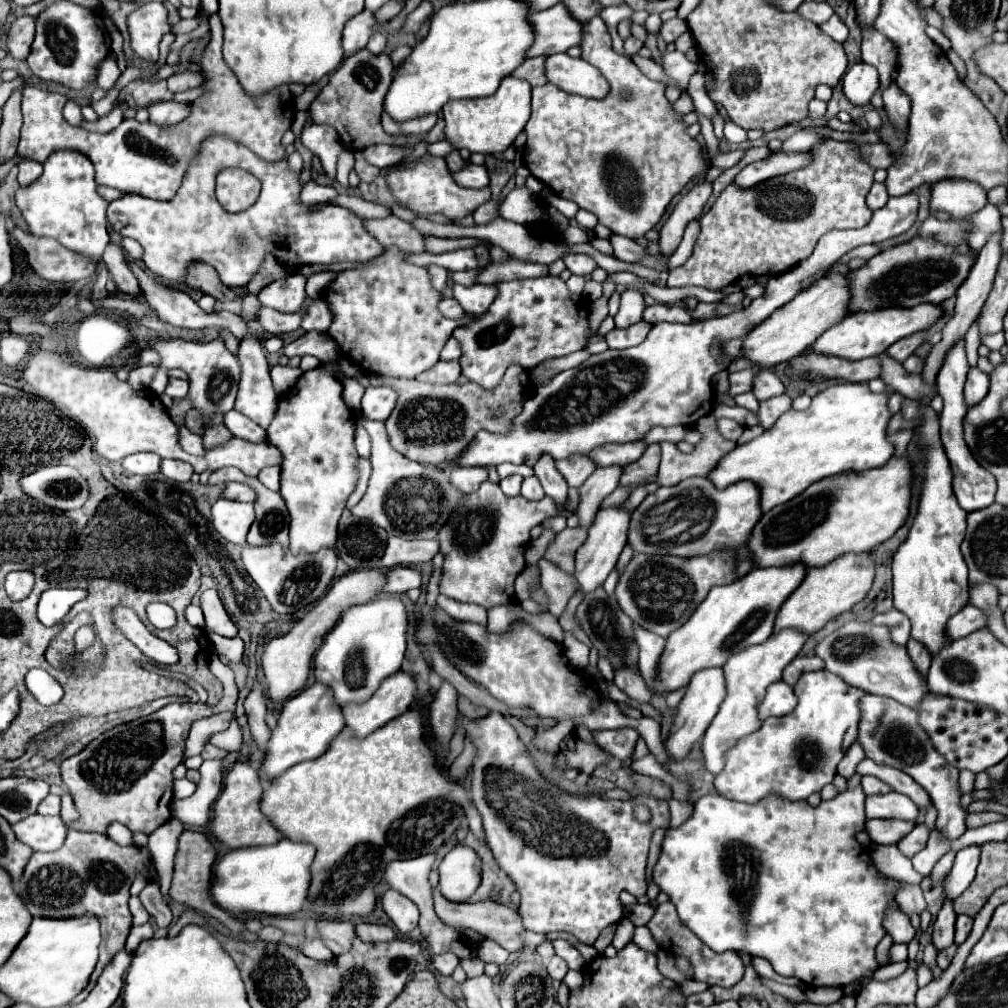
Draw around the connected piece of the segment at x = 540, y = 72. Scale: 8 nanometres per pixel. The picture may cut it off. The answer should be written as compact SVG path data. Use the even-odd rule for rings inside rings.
M538 56L538 58L528 58L520 68L516 68L512 72L512 76L516 78L522 78L526 80L530 86L542 86L546 84L546 74L544 74L544 56Z

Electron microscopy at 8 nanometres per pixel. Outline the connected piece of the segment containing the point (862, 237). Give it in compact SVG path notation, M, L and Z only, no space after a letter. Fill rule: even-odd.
M906 194L900 198L890 198L888 204L874 212L868 226L858 230L832 230L824 234L814 254L794 266L792 270L772 276L768 280L768 294L752 300L752 304L740 312L732 312L724 318L700 320L692 324L654 324L648 338L628 350L606 350L604 354L590 356L578 368L560 372L548 384L538 386L536 394L524 402L522 414L514 418L512 428L506 434L490 434L480 430L474 436L474 442L462 450L458 462L440 462L430 464L436 470L450 470L452 466L498 466L502 462L534 466L542 454L550 454L554 460L568 458L570 454L588 454L592 448L608 442L634 442L640 440L652 426L694 426L702 416L712 412L714 388L712 378L726 370L730 358L714 358L710 354L712 342L744 338L756 324L764 322L774 310L790 302L802 288L800 282L808 276L826 274L828 268L838 262L846 252L862 244L880 244L888 238L900 236L916 220L918 196ZM614 362L630 362L630 386L628 386L628 368L624 376L616 376L606 368ZM624 434L624 438L620 438ZM630 434L630 438L626 438Z

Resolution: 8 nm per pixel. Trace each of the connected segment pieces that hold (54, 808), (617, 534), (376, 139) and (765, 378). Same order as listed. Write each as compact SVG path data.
M48 794L42 804L38 806L38 814L48 814L48 816L58 816L60 814L60 796Z
M608 506L602 508L596 518L594 524L588 530L588 538L586 542L576 550L576 568L574 568L574 578L580 584L580 592L588 594L592 590L596 590L606 576L612 572L612 568L616 566L616 560L622 552L622 548L628 542L628 526L630 526L630 516L632 512L626 510L624 506Z
M360 50L352 56L348 56L340 68L332 74L330 82L324 86L320 96L312 102L312 120L324 122L336 128L342 144L350 150L364 150L374 144L402 144L402 146L416 146L418 142L438 142L444 140L444 120L440 118L436 126L430 130L430 134L424 134L424 138L414 136L398 136L386 134L380 124L380 108L384 102L384 96L390 86L390 58L386 54L372 54L370 50Z
M760 368L758 374L754 376L752 392L762 402L762 400L768 400L772 396L784 394L784 384L780 382L780 378L774 372L770 372L768 368Z

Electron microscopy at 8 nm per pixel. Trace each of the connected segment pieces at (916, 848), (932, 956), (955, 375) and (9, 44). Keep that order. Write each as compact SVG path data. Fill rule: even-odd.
M916 824L916 828L914 828L906 838L902 838L902 842L898 842L900 852L902 852L904 856L912 858L912 856L918 854L920 850L924 850L924 846L926 846L926 842L928 842L928 834L930 834L930 830L928 830L926 824Z
M932 942L924 948L924 962L926 962L926 966L930 966L930 970L932 970L932 974L934 974L934 978L938 978L938 974L942 972L938 966L936 966L936 954L938 954L938 950L932 946Z
M964 340L958 342L958 346L954 346L946 360L942 370L936 376L936 388L938 394L944 398L944 410L940 414L940 438L942 438L942 446L946 450L946 456L950 460L952 466L952 490L960 502L960 506L966 512L974 512L980 508L986 508L994 502L994 494L996 494L996 482L992 478L990 472L986 472L982 466L978 466L978 462L972 458L966 442L964 442L964 430L962 430L962 420L966 416L966 402L964 402L964 382L966 382L966 374L968 374L968 362L966 362L966 352L964 352Z
M22 16L12 22L12 26L6 32L6 48L8 54L12 54L16 60L26 60L30 54L30 46L34 40L34 18Z

